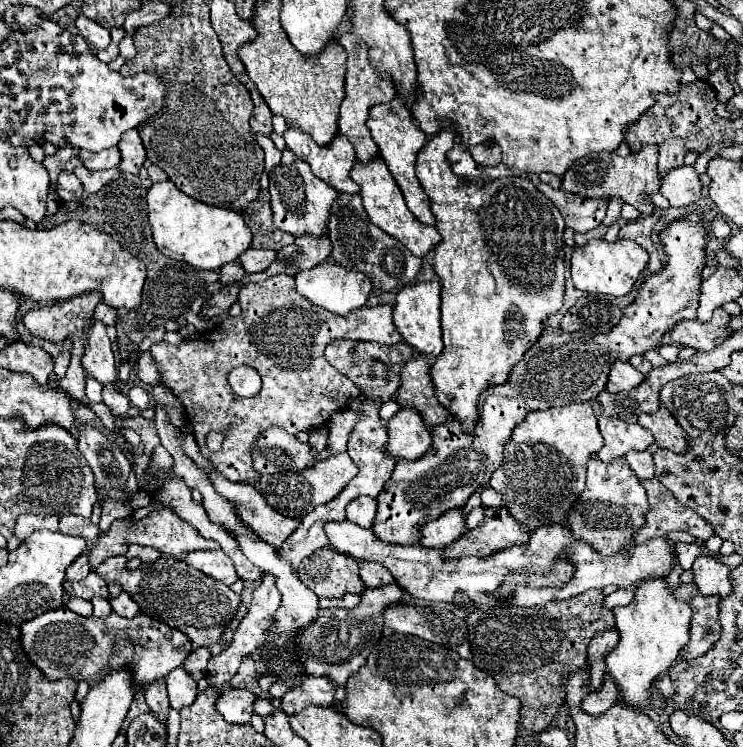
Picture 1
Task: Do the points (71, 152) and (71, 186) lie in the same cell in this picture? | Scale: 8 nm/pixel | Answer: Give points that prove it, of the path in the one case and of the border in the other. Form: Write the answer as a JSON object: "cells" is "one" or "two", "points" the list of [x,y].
{"cells":"two","points":[[60,201],[59,194],[57,193],[58,176],[62,172],[73,173]]}

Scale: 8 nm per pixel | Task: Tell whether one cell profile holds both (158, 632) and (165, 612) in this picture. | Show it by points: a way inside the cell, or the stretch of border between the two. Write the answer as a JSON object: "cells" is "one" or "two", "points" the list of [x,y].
{"cells":"two","points":[[144,614],[148,615],[151,619],[156,619],[180,631]]}

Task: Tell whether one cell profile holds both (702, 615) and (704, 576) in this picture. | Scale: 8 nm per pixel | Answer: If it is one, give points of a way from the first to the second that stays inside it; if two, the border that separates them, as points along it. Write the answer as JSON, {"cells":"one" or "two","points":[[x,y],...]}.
{"cells":"two","points":[[694,582],[697,584],[698,590],[701,591],[703,595],[719,595],[719,597],[722,598]]}

